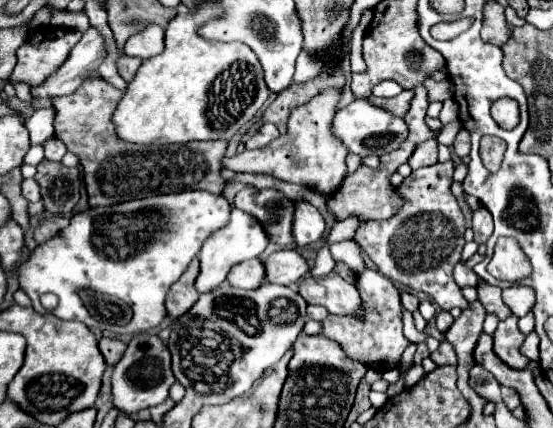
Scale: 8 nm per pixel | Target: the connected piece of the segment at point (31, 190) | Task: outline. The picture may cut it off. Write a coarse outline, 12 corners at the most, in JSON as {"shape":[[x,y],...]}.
{"shape":[[23,179],[23,197],[29,203],[41,201],[35,179]]}

